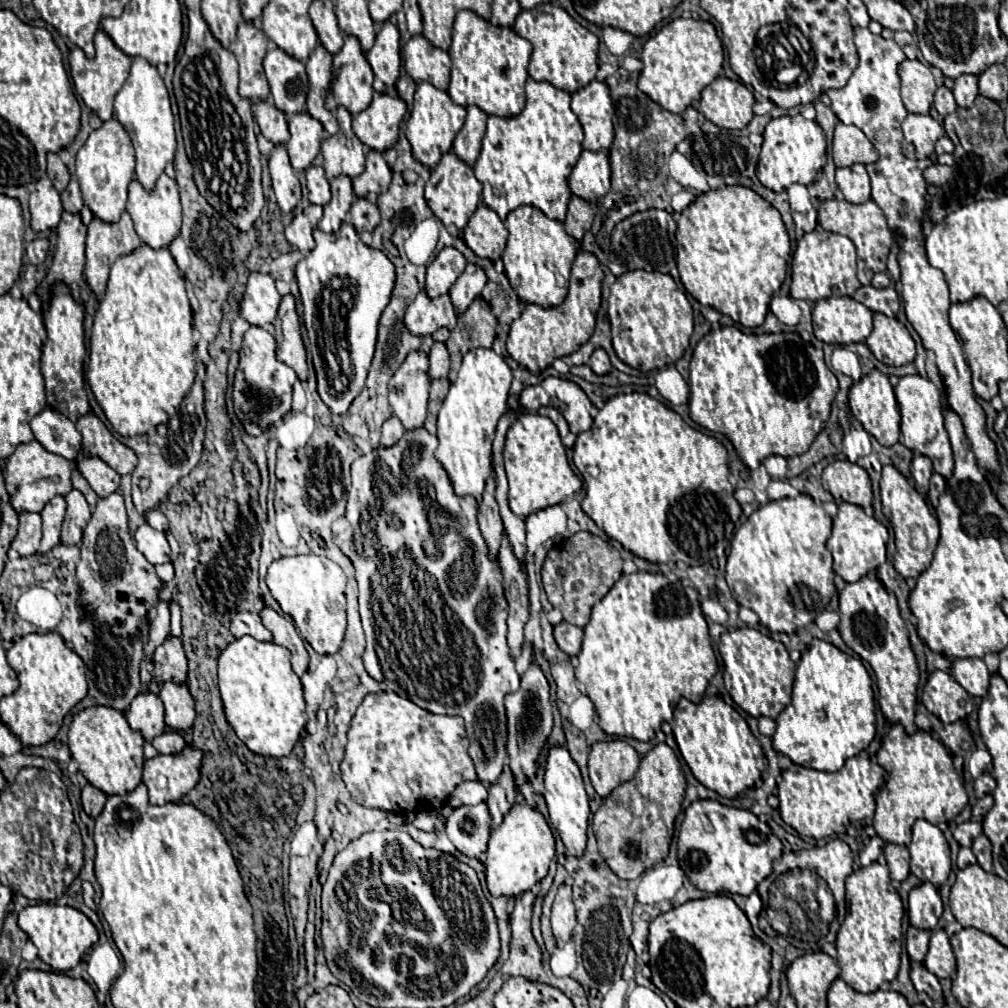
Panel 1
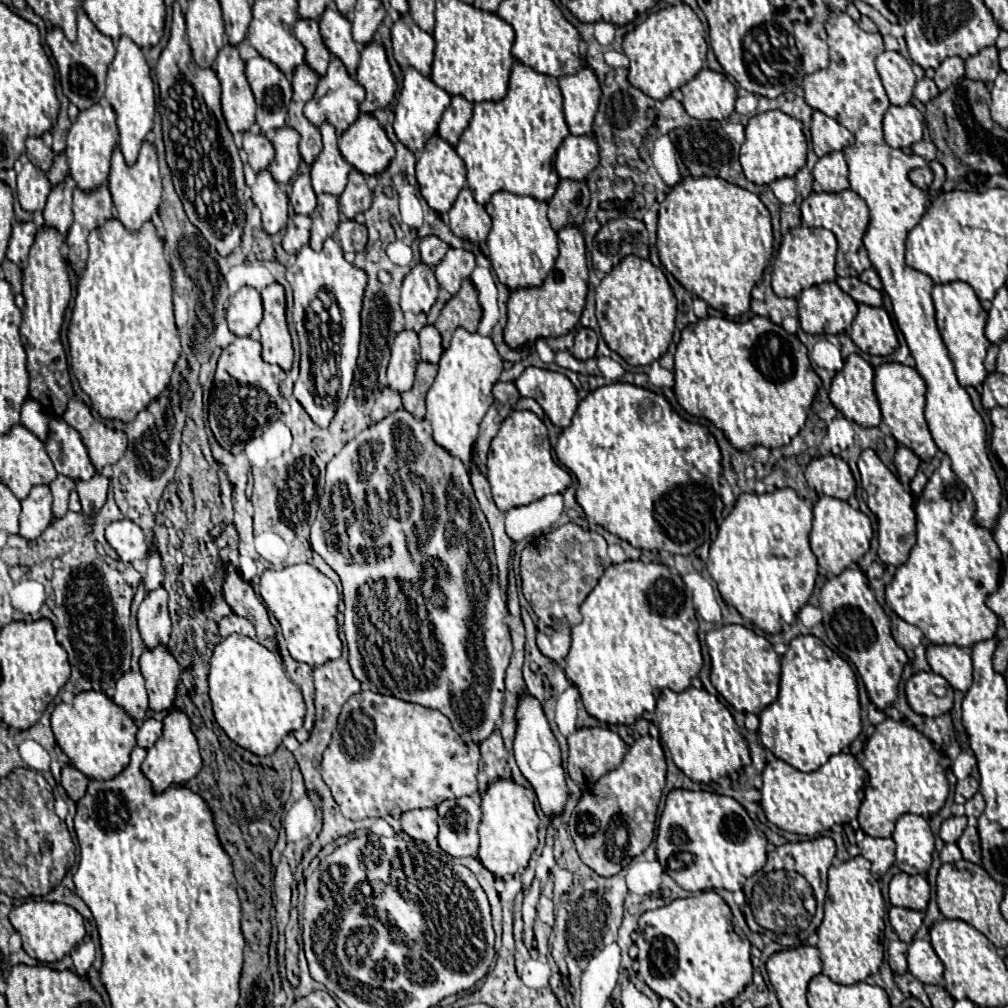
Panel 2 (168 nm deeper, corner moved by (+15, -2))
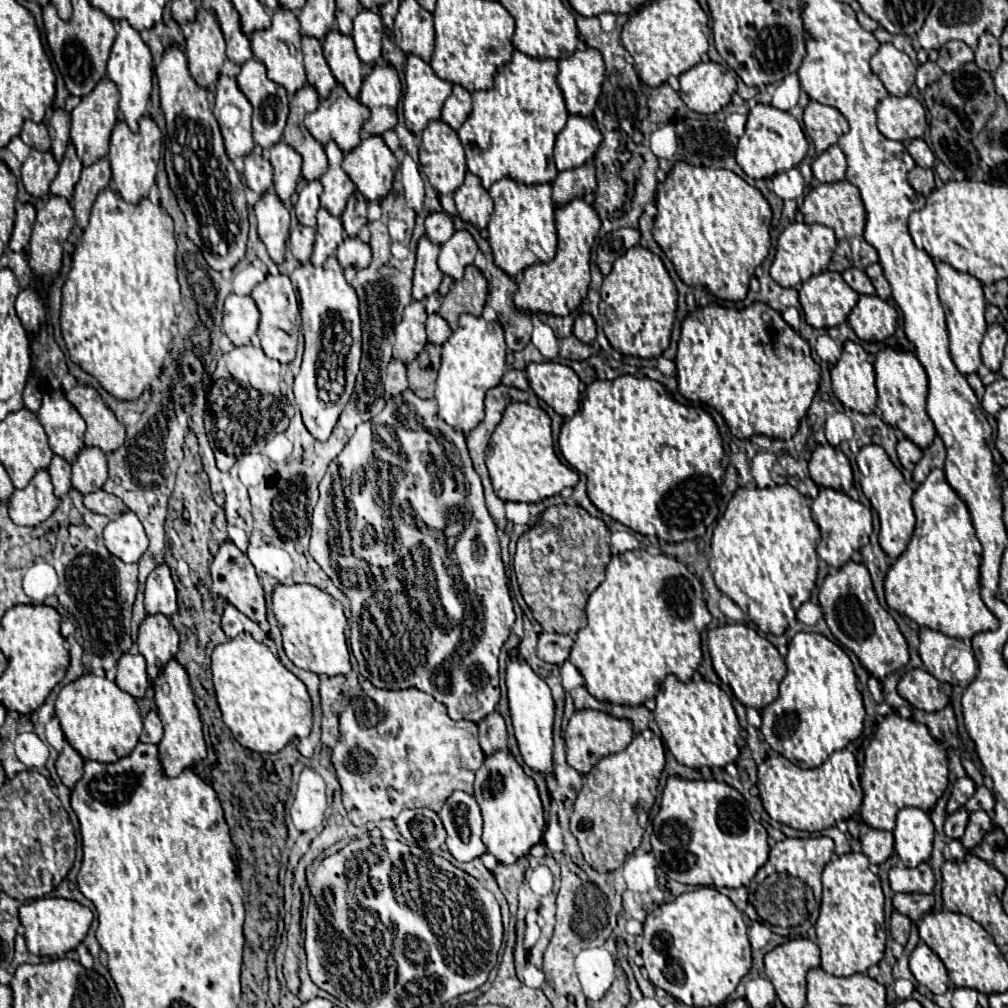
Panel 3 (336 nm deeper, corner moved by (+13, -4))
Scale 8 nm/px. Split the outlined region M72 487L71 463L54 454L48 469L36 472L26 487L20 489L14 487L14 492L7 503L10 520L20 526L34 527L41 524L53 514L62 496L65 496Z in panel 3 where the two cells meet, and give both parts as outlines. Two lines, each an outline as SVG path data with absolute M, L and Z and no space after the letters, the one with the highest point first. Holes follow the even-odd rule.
M54 454L47 470L51 476L54 494L58 499L61 499L73 487L71 483L71 463L62 459L62 456Z
M47 469L36 472L24 488L15 488L8 500L8 514L14 524L34 527L47 520L60 504Z

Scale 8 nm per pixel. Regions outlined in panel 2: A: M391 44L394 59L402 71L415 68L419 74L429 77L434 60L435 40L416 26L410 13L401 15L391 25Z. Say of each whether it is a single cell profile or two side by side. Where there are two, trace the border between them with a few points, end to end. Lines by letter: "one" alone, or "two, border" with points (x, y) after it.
A: one

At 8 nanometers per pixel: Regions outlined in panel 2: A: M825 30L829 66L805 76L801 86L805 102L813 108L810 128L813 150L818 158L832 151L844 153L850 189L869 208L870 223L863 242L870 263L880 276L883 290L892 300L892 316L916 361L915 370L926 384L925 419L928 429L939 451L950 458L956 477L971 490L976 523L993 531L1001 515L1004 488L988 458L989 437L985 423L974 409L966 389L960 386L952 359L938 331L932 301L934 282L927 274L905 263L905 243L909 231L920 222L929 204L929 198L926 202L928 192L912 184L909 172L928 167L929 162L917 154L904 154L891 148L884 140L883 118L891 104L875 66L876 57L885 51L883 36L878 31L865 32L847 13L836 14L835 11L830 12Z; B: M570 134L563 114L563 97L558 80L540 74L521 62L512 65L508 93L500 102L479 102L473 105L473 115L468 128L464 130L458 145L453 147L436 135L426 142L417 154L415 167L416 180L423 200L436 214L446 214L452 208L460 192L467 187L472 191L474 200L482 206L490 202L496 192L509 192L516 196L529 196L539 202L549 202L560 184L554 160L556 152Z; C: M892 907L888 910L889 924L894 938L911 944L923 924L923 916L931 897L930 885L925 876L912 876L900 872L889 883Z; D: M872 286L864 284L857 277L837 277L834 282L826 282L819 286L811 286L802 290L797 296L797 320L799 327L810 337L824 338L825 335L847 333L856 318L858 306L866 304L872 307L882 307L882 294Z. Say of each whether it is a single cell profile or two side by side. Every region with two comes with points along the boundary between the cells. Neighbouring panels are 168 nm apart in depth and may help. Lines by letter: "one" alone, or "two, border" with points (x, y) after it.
A: two, border (813, 111), (817, 109), (835, 119), (853, 136), (854, 141), (841, 150)
B: two, border (455, 147), (455, 151), (463, 162), (466, 171), (467, 186)
C: two, border (892, 906), (915, 909), (923, 913)
D: two, border (835, 281), (843, 291), (859, 304)

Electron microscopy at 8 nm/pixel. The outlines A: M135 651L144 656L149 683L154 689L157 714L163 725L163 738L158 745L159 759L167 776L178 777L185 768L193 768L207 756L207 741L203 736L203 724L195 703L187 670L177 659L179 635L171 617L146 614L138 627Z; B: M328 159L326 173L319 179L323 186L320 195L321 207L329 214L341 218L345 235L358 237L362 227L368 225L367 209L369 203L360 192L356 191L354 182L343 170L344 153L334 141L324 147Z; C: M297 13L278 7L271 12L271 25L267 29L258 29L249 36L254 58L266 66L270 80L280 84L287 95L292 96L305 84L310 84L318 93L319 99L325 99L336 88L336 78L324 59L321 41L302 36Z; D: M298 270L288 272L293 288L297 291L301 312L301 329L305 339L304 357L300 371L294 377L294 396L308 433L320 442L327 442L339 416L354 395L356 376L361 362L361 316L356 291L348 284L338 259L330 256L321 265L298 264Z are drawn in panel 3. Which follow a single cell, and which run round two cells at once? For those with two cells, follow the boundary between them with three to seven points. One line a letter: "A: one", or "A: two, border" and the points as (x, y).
A: two, border (176, 657), (172, 657), (161, 668), (150, 684)
B: two, border (356, 191), (345, 203), (341, 217)
C: two, border (303, 36), (300, 39), (300, 48), (307, 83)
D: one

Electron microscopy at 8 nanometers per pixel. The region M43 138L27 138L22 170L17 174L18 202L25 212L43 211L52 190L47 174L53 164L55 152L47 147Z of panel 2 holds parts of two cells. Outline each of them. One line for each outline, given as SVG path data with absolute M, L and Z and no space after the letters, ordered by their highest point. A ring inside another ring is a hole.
M27 138L25 160L32 162L32 165L44 174L48 174L52 164L55 152L47 147L42 141L43 138Z
M24 160L22 170L17 174L18 202L25 212L43 211L52 190L48 177L32 162Z

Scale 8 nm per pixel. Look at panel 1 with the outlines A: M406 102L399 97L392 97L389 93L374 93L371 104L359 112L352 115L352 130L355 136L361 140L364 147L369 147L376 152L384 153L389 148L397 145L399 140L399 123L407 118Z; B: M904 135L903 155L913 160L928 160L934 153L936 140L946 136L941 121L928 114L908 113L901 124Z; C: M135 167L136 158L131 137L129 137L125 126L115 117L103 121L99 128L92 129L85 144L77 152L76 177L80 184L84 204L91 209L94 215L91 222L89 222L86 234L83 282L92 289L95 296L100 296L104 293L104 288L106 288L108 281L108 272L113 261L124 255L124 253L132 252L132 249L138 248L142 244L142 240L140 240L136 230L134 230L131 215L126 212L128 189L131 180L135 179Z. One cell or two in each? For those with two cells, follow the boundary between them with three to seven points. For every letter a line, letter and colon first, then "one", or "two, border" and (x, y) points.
A: one
B: one
C: two, border (125, 210), (114, 221), (106, 221), (94, 215)

